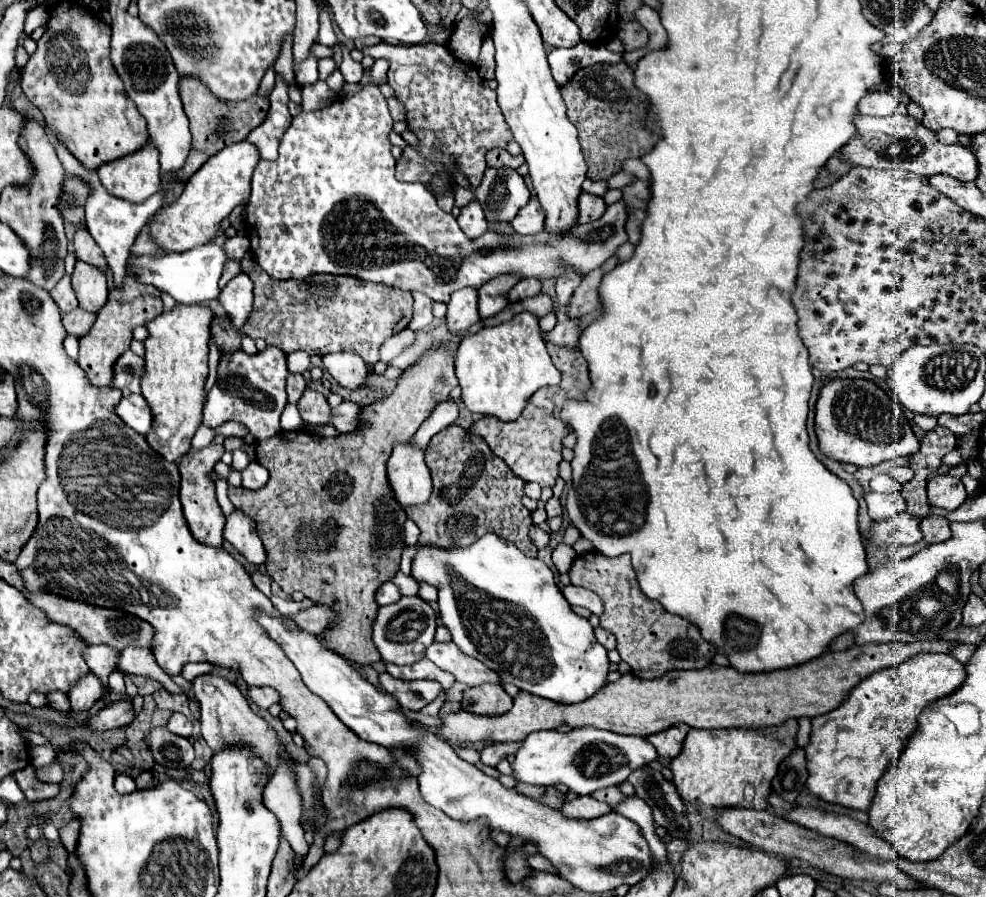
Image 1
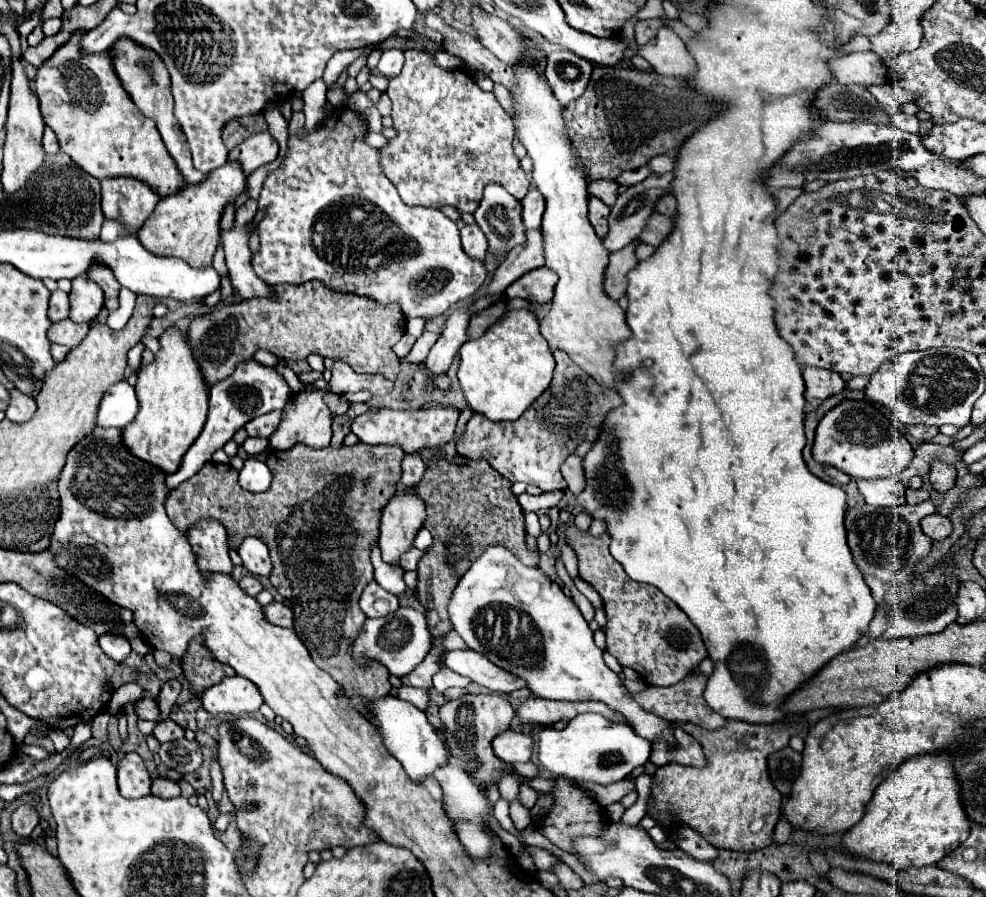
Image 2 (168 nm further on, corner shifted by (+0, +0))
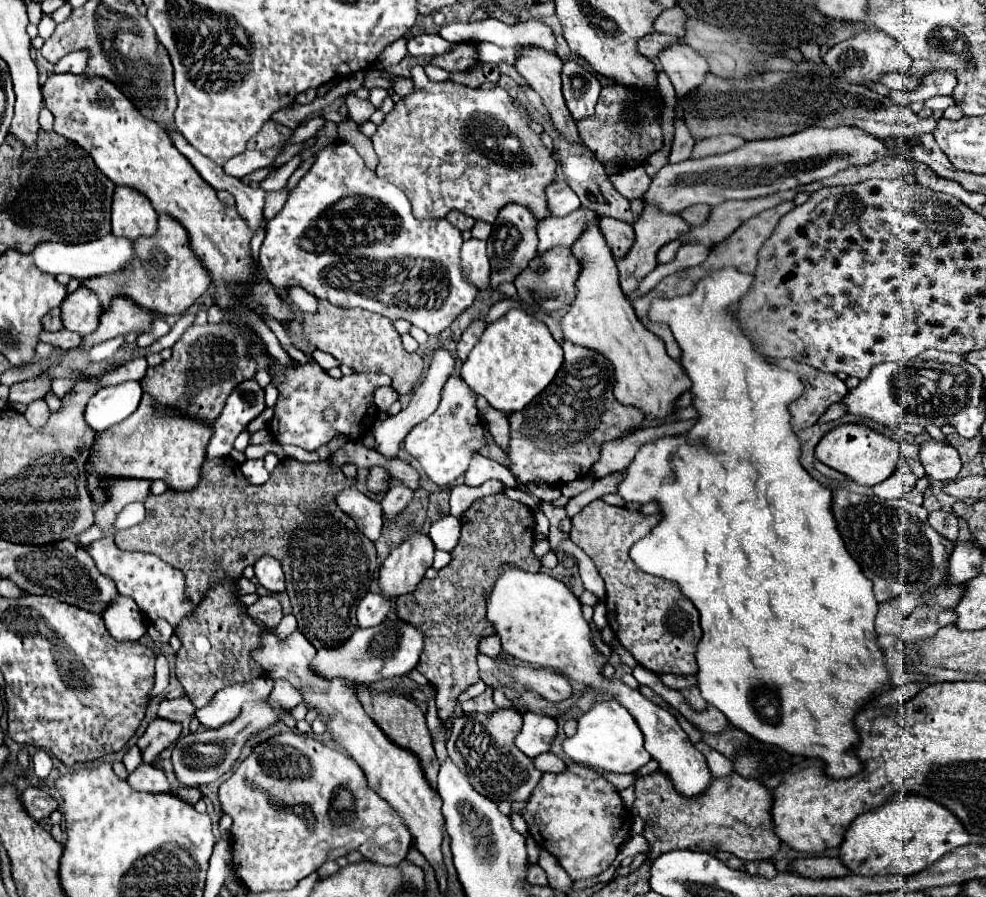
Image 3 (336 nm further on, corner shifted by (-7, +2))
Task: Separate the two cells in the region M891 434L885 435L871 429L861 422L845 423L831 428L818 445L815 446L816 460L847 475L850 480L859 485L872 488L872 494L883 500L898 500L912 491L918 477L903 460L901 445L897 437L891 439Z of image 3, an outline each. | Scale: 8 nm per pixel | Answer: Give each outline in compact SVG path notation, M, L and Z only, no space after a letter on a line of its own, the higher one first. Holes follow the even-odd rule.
M861 422L845 423L831 428L820 439L821 441L815 446L814 456L821 463L847 475L855 483L873 488L893 475L903 460L901 445L899 445L897 437L891 439L891 436L893 435L875 431Z
M901 460L893 475L873 486L872 494L883 500L902 499L915 488L917 480L918 477L913 474L907 463Z

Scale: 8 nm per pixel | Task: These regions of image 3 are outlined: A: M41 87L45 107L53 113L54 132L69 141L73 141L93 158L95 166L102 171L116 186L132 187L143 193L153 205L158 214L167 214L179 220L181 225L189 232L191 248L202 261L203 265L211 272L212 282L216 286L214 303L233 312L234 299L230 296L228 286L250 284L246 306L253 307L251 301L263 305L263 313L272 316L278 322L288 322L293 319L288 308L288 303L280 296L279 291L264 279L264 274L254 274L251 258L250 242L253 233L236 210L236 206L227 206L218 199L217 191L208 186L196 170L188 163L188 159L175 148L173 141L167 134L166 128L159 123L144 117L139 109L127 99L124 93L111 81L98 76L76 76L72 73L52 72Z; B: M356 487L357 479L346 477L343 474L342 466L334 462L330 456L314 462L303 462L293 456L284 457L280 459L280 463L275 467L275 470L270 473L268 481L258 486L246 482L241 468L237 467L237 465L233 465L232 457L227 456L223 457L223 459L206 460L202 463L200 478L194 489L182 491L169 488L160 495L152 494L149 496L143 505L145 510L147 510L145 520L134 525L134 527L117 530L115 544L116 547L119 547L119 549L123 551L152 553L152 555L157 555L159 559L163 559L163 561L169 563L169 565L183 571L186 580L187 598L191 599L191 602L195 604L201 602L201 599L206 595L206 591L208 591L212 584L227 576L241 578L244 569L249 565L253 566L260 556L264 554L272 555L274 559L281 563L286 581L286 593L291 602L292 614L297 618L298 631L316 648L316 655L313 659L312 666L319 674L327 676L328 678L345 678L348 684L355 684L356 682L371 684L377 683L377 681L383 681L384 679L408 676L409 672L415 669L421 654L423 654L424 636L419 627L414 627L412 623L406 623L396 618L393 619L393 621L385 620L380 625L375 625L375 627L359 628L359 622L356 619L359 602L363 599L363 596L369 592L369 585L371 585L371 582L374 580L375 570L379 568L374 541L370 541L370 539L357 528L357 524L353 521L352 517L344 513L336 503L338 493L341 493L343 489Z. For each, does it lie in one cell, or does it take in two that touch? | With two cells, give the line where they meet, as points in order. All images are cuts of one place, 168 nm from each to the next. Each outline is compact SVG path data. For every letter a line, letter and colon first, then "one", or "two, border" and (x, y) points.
A: one
B: two, border (359, 628), (342, 644), (334, 648), (316, 650)

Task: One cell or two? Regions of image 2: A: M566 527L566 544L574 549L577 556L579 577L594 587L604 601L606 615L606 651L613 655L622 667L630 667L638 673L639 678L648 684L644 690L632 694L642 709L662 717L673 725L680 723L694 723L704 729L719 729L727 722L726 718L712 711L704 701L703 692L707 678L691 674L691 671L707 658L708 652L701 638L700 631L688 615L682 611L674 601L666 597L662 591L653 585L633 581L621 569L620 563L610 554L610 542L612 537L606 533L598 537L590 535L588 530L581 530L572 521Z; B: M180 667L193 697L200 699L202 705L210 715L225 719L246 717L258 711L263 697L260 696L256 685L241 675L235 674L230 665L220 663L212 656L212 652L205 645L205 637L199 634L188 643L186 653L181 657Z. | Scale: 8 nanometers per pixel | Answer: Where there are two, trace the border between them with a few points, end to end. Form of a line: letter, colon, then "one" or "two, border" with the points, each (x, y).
A: two, border (690, 674), (667, 686), (651, 684), (648, 686)
B: two, border (234, 674), (227, 677), (224, 676), (208, 688), (202, 694), (201, 699)

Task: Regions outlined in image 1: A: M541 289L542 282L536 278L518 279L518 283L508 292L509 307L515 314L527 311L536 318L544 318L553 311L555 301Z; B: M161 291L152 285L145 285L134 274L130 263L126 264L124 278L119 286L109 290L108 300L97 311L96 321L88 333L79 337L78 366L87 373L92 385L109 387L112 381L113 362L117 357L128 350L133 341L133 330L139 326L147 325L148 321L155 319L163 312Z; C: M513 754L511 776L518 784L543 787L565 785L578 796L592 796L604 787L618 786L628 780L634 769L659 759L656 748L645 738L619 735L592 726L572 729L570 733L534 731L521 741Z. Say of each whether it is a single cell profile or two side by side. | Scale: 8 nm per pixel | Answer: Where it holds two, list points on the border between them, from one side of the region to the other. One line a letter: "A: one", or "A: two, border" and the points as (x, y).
A: two, border (540, 293), (525, 298), (511, 302)
B: one
C: one

